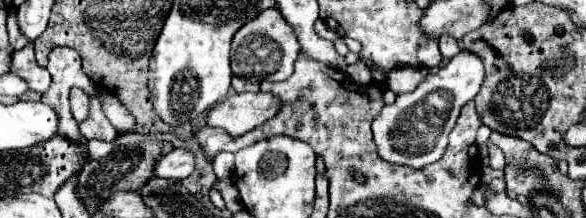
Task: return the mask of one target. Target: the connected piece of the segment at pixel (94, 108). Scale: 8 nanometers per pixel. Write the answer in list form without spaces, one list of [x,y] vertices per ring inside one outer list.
[[[101,94],[91,96],[91,104],[89,104],[89,116],[77,124],[81,136],[85,136],[87,140],[103,140],[103,142],[113,142],[119,132],[115,130],[115,126],[103,116],[103,108],[101,108]]]

